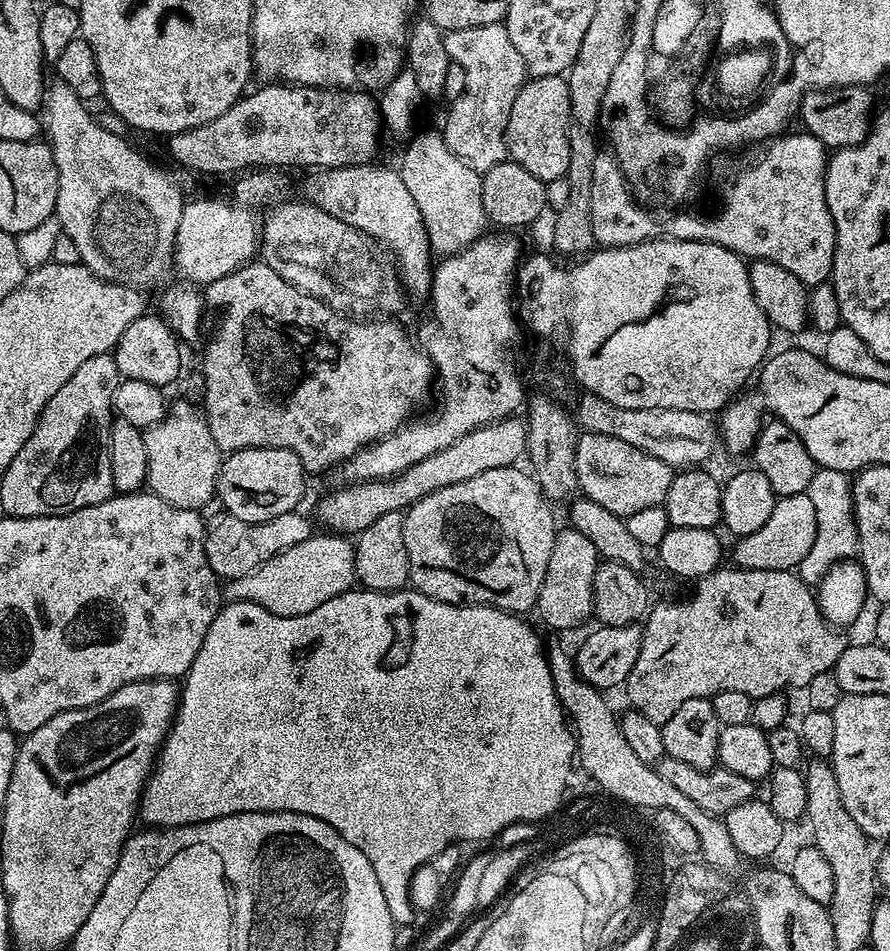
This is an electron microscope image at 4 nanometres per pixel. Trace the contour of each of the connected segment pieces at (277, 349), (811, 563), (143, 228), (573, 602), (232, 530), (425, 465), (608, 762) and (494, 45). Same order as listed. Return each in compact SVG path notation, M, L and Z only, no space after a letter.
M263 262L243 264L236 272L226 274L226 278L218 278L218 282L207 285L203 289L204 303L209 309L220 311L220 325L216 333L208 340L204 348L204 364L202 371L205 376L206 394L202 405L204 416L210 426L210 434L214 434L214 442L220 447L221 453L231 454L247 448L281 448L298 454L305 473L324 472L327 468L335 469L349 460L360 448L365 448L378 440L383 440L391 432L396 431L405 423L408 411L415 404L420 404L428 396L428 391L434 388L434 365L423 347L418 346L404 333L400 324L395 324L392 318L349 318L336 312L328 304L312 297L309 293L276 274Z
M817 467L807 494L817 515L817 534L810 552L798 567L798 575L809 586L819 585L820 580L840 560L851 560L859 553L858 526L852 505L852 480L849 473Z
M57 79L47 85L47 108L46 136L48 132L54 166L58 166L58 202L54 219L59 222L61 233L78 246L80 263L95 276L115 284L131 284L133 288L148 290L173 267L178 222L182 219L186 196L154 161L131 148L125 137L102 130L95 115L91 111L88 113L89 105L74 94L66 82Z
M571 526L561 527L557 531L554 550L550 550L550 563L546 565L546 578L542 582L542 590L538 590L534 609L535 615L540 615L546 627L564 632L567 628L576 628L593 619L592 583L600 563L602 558L586 534L578 534L578 530Z
M298 510L280 514L266 523L243 522L226 511L217 512L212 516L209 515L205 521L206 556L216 576L225 581L252 573L263 562L276 557L290 546L304 542L314 532L307 518Z
M520 418L498 420L495 424L476 428L458 438L454 446L446 446L446 450L430 454L430 458L424 458L422 462L414 462L414 466L388 480L367 480L361 484L340 486L337 492L321 498L316 516L328 527L325 529L329 533L352 538L382 518L382 514L404 512L422 498L446 486L454 486L454 482L466 482L466 478L486 474L486 470L513 467L519 461L516 459L519 456L521 459L528 451L528 425L523 419L516 419Z
M551 643L547 645L546 651L554 690L558 694L560 705L574 725L579 767L581 764L588 771L589 778L601 788L599 791L632 808L661 808L674 810L674 814L682 814L682 818L686 818L686 822L694 826L694 834L698 834L699 855L703 863L717 870L723 869L723 864L732 864L738 860L738 853L730 842L730 834L723 819L719 815L703 812L698 802L686 798L686 794L682 794L682 790L678 790L672 783L666 782L666 778L662 778L662 774L658 774L653 765L642 762L642 758L634 754L634 749L622 735L617 713L612 713L611 706L604 701L605 693L581 678L570 652L560 644Z
M503 23L446 32L444 40L451 63L466 70L466 90L447 105L448 117L442 126L444 140L462 162L483 174L509 159L506 122L510 122L514 98L518 98L518 90L522 90L526 79L522 54L514 50Z

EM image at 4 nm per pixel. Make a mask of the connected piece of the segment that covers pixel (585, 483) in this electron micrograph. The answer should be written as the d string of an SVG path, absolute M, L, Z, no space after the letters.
M581 431L577 435L576 482L579 491L598 506L606 506L610 514L626 517L649 506L663 504L673 475L673 465L630 446L630 442L618 442L618 438L597 432Z

